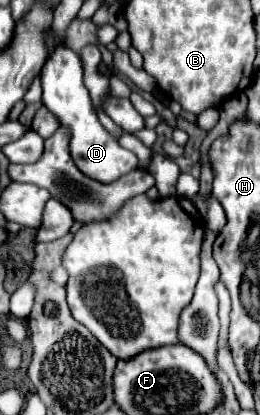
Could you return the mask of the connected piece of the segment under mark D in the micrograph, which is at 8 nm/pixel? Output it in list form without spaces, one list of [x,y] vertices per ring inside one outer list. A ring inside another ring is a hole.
[[[58,45],[42,69],[42,103],[52,115],[58,117],[60,125],[70,129],[70,155],[74,165],[90,179],[110,183],[138,167],[138,157],[118,145],[102,123],[92,105],[92,97],[82,83],[82,63],[80,57],[66,45]]]

